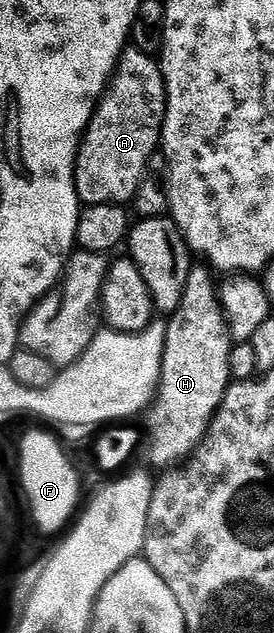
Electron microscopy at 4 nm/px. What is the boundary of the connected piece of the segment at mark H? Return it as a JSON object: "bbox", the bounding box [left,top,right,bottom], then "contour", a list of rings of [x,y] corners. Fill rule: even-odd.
{"bbox":[148,268,231,471],"contour":[[[190,268],[189,278],[183,291],[181,306],[171,314],[165,326],[165,350],[161,360],[161,382],[157,384],[156,398],[148,410],[149,417],[149,461],[164,471],[180,466],[188,461],[189,456],[197,449],[197,444],[205,438],[213,416],[229,389],[231,378],[229,375],[229,351],[231,338],[229,329],[225,325],[225,316],[221,310],[221,303],[217,300],[218,286],[213,285],[214,274],[208,268]]]}

